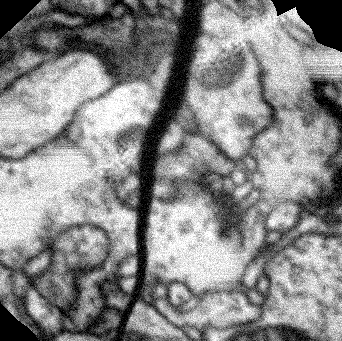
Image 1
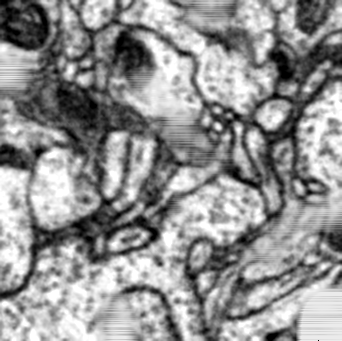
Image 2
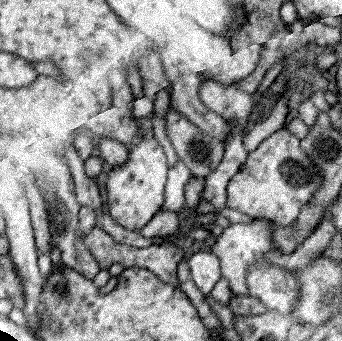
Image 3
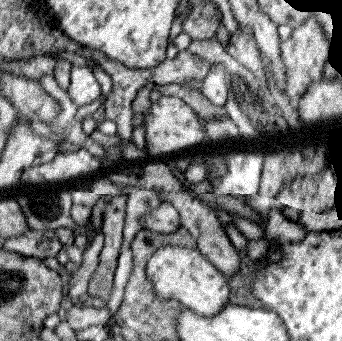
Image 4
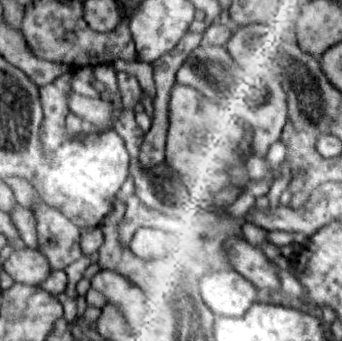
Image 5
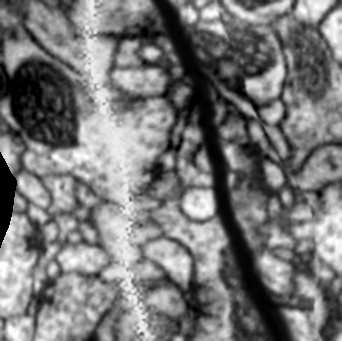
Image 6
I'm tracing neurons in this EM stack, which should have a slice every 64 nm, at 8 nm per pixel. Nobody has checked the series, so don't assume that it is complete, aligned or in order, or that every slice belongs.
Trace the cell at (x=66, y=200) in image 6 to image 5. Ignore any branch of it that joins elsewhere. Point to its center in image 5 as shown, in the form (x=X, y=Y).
(x=6, y=203)

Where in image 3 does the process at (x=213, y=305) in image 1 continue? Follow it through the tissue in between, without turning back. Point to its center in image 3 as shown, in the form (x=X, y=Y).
(x=57, y=187)

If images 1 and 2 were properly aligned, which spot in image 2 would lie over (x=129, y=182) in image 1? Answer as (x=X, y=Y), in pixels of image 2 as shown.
(x=115, y=231)

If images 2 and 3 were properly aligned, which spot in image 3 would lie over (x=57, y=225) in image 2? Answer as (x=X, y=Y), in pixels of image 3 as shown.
(x=163, y=40)

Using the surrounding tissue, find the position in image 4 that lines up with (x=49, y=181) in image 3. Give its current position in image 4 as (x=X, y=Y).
(x=263, y=126)

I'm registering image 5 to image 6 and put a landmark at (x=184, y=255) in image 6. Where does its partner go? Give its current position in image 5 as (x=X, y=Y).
(x=133, y=292)

